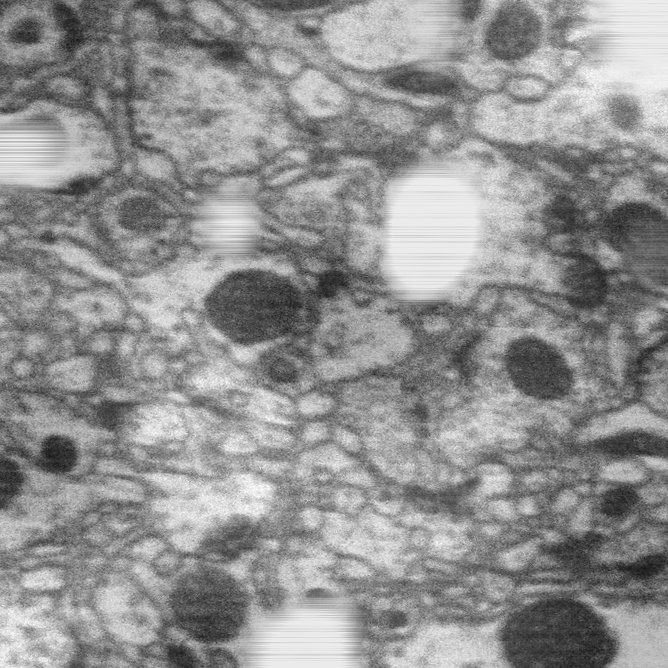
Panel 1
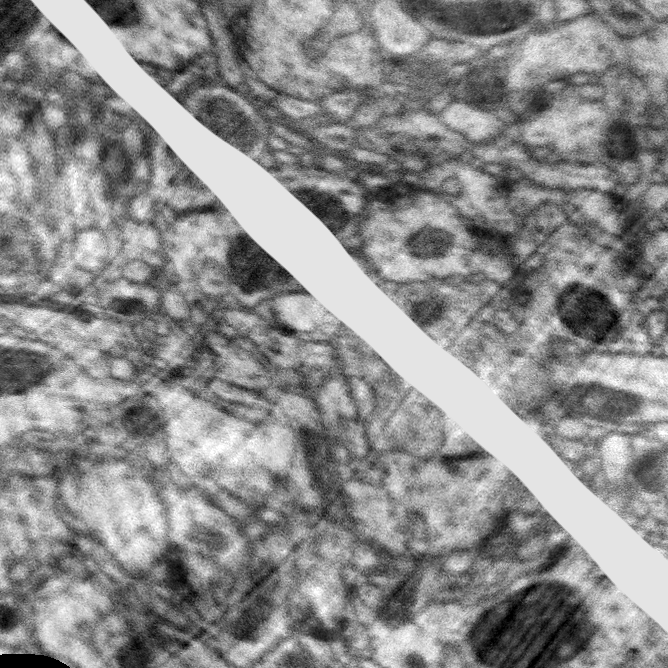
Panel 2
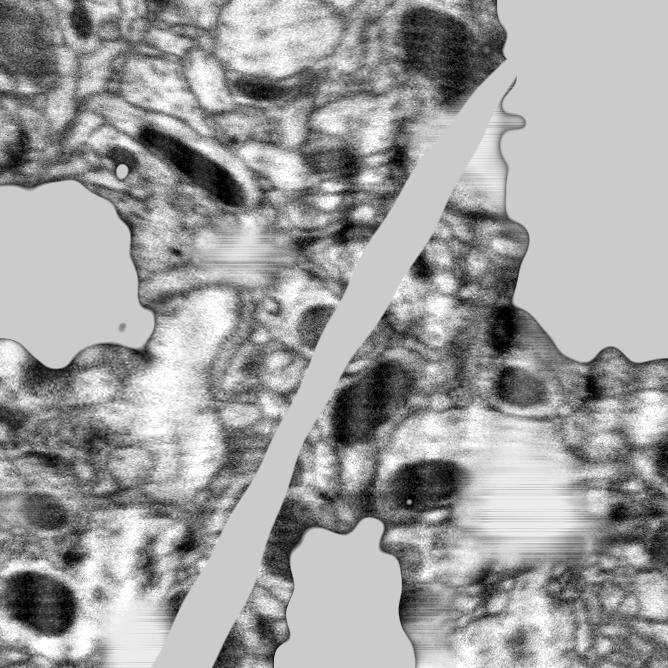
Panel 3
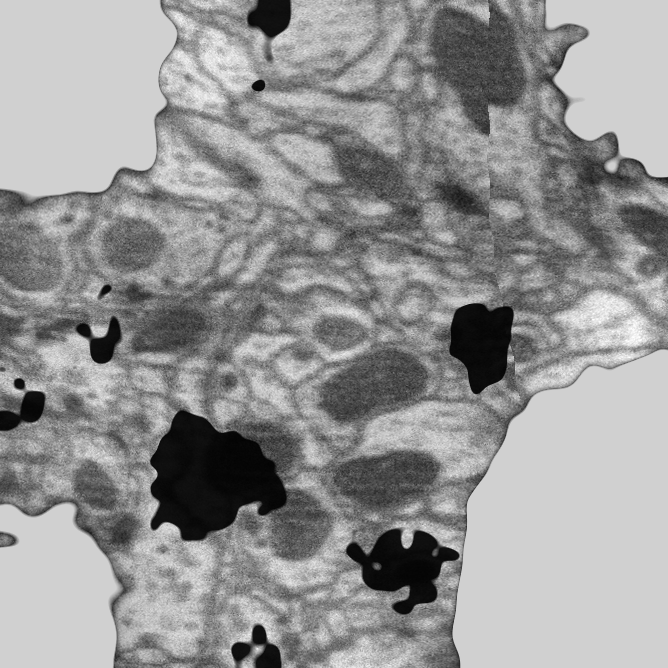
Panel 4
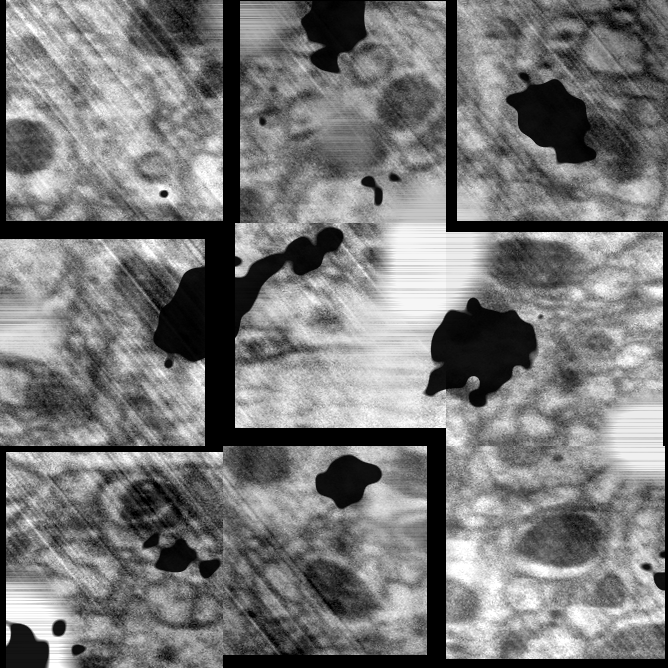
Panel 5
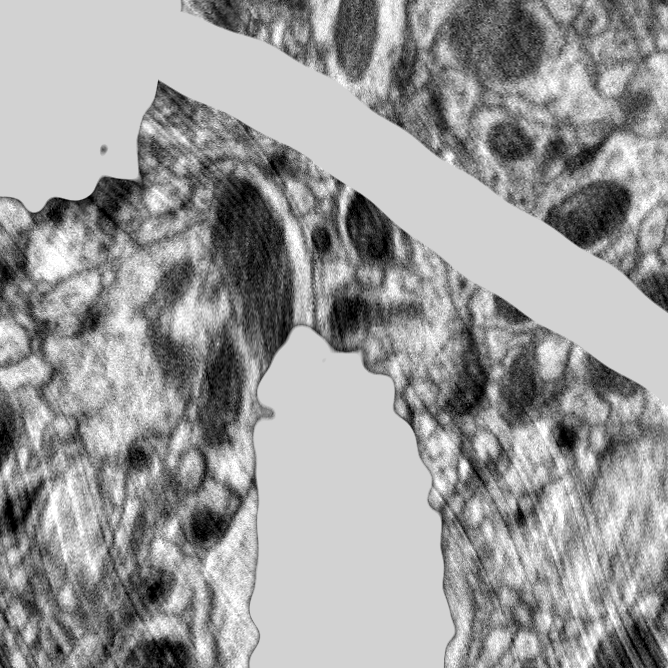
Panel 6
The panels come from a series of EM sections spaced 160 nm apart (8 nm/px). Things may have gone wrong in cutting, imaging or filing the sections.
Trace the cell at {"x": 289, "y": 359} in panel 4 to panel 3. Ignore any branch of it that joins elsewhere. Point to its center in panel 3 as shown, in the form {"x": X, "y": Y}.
{"x": 286, "y": 382}

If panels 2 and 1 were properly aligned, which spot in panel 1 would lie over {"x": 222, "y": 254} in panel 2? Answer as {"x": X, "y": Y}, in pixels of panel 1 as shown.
{"x": 204, "y": 305}

